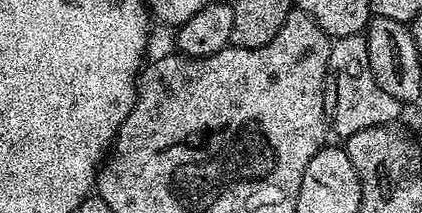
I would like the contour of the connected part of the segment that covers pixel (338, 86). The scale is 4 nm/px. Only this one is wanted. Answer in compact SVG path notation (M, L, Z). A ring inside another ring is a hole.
M364 35L338 36L329 45L329 67L325 74L325 119L328 127L340 138L348 138L359 130L367 130L371 126L383 126L400 121L403 105L401 101L391 98L379 82L375 82L375 74L371 74L371 58L367 54L367 42Z

